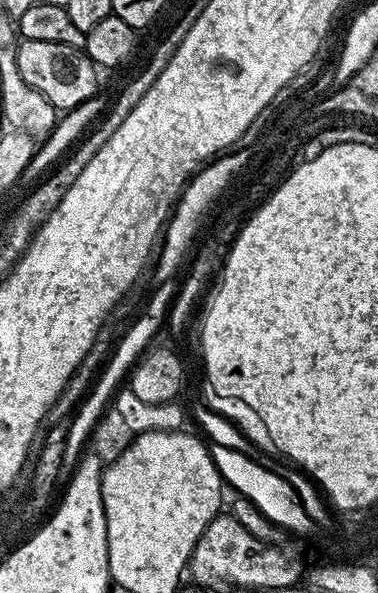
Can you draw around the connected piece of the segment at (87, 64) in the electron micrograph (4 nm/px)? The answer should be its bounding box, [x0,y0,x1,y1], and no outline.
[16,39,98,111]

